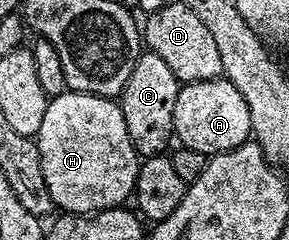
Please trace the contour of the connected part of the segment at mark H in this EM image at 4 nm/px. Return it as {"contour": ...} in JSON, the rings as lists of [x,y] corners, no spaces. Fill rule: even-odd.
{"contour":[[[67,89],[56,98],[49,98],[46,117],[35,139],[42,156],[42,176],[46,176],[53,207],[60,209],[61,206],[61,211],[69,214],[95,214],[98,210],[111,210],[127,203],[127,198],[129,201],[133,197],[140,162],[130,132],[126,132],[119,101]]]}

